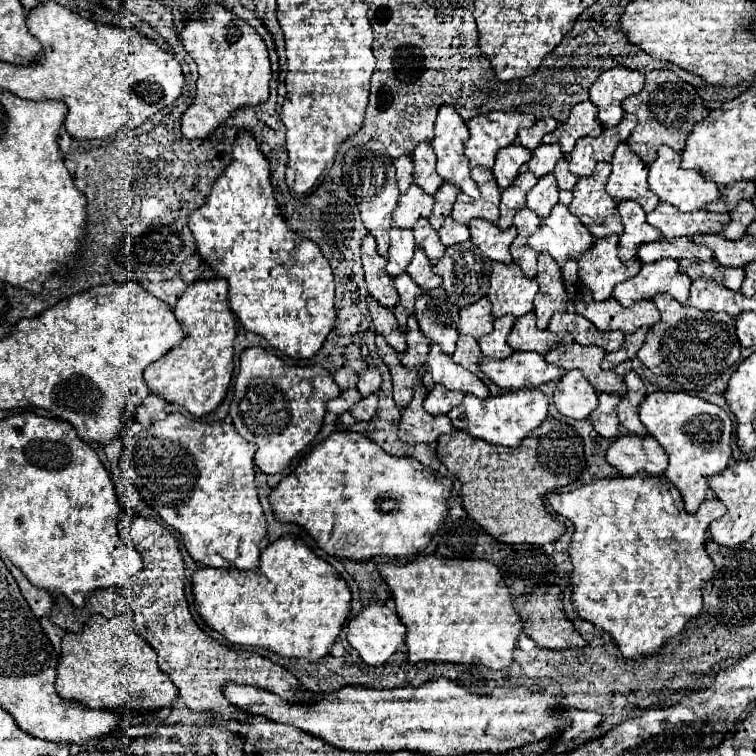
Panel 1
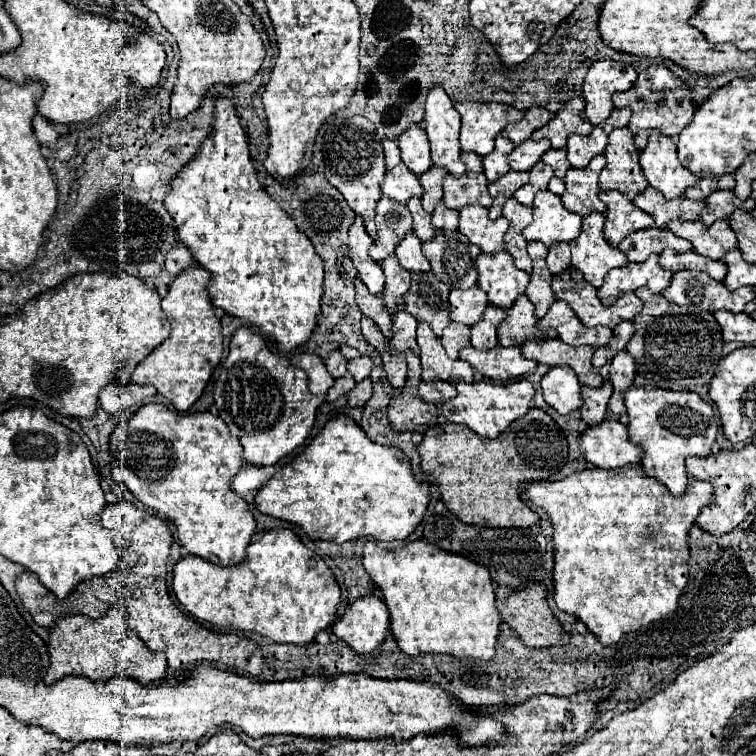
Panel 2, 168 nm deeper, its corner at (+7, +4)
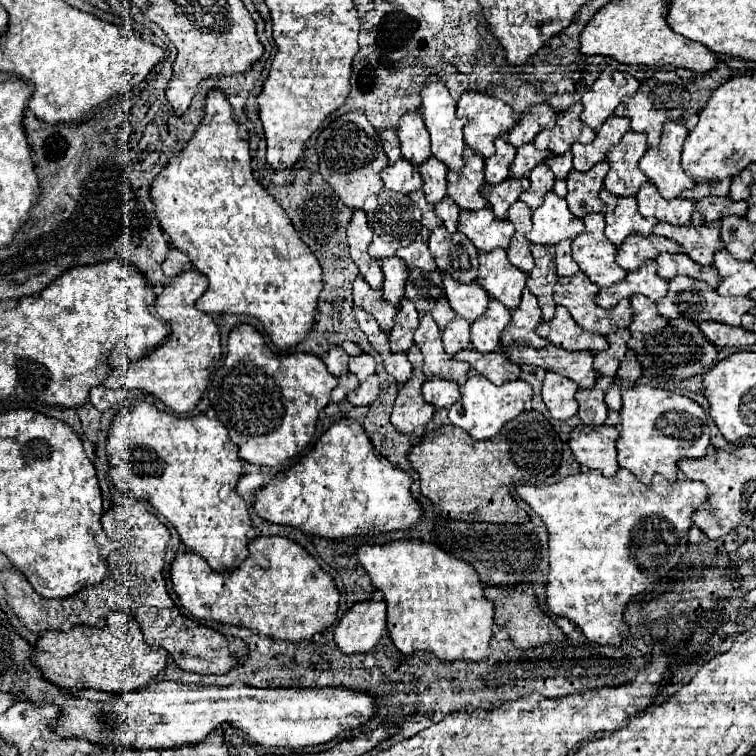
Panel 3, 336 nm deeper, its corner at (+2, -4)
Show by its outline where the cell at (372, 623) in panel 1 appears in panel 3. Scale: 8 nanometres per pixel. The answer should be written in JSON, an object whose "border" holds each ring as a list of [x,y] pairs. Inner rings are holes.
{"border":[[[386,602],[354,604],[334,628],[334,642],[344,654],[370,652],[386,636]]]}

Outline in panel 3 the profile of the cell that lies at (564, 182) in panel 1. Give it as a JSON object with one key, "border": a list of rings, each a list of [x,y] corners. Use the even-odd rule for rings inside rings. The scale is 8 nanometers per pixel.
{"border":[[[572,152],[560,154],[560,156],[552,156],[546,160],[546,166],[554,172],[554,176],[558,180],[564,180],[568,176],[568,172],[572,170]]]}

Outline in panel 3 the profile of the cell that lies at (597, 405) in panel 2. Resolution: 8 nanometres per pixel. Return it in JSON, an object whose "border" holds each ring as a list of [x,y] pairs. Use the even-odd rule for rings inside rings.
{"border":[[[598,378],[596,380],[596,386],[590,388],[590,390],[578,390],[576,392],[576,400],[580,404],[580,410],[578,410],[578,416],[584,424],[588,426],[602,426],[606,416],[608,416],[608,406],[604,402],[604,394],[608,390],[608,386],[612,384],[612,378]]]}

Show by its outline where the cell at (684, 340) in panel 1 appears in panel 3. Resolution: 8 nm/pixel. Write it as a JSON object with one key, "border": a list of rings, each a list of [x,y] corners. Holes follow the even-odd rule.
{"border":[[[632,296],[630,298],[630,304],[634,308],[634,320],[630,324],[630,340],[628,340],[628,348],[632,348],[638,356],[638,362],[642,364],[644,372],[648,376],[660,376],[664,380],[688,380],[692,376],[698,376],[698,374],[706,374],[714,364],[716,364],[716,356],[718,356],[718,348],[706,340],[704,332],[700,330],[700,326],[692,320],[686,320],[686,318],[666,318],[666,316],[660,316],[658,314],[658,308],[656,308],[656,302],[650,300],[648,296]]]}

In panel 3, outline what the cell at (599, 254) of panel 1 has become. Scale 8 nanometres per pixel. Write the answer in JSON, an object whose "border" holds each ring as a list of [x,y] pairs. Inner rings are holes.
{"border":[[[604,214],[584,216],[584,232],[572,242],[572,258],[580,270],[600,288],[626,278],[626,270],[616,264],[618,248],[604,236]]]}

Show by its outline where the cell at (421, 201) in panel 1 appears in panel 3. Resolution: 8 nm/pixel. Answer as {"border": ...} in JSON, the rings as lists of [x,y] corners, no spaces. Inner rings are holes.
{"border":[[[400,158],[394,166],[388,166],[382,172],[382,180],[384,180],[386,190],[394,190],[402,194],[412,194],[422,188],[422,178],[420,178],[418,168],[408,164],[408,160],[404,158]]]}

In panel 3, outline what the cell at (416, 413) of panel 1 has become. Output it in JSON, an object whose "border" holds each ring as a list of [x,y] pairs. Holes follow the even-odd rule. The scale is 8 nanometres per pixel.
{"border":[[[418,346],[410,348],[408,360],[414,366],[412,378],[398,390],[398,398],[392,410],[392,424],[398,432],[402,434],[414,434],[416,428],[428,428],[432,416],[434,416],[434,406],[426,404],[422,398],[422,384],[426,382],[424,372],[422,372],[422,354]]]}

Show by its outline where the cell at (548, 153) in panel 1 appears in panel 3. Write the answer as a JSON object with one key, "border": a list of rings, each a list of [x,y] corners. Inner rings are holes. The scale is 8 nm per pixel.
{"border":[[[526,144],[524,148],[516,150],[516,158],[514,158],[512,166],[510,166],[510,176],[512,178],[528,176],[534,166],[542,164],[550,156],[552,156],[550,150],[538,150],[538,148],[534,148],[534,144]]]}

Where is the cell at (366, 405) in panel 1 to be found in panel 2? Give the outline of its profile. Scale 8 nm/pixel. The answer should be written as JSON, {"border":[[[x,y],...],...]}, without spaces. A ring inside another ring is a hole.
{"border":[[[365,378],[365,380],[363,380],[363,382],[359,382],[353,390],[349,390],[349,392],[347,392],[349,406],[363,406],[363,404],[371,398],[371,392],[373,392],[371,378]]]}

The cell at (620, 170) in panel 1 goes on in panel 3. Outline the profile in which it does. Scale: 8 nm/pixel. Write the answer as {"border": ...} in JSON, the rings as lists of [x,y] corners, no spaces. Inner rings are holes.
{"border":[[[626,132],[620,144],[608,152],[610,170],[604,178],[604,188],[614,196],[636,196],[638,188],[648,182],[648,178],[640,172],[638,160],[648,150],[646,134]]]}

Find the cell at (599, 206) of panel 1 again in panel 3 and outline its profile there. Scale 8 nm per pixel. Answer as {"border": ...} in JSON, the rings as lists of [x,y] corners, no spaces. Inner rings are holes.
{"border":[[[598,162],[586,174],[578,170],[570,172],[570,176],[566,178],[568,182],[566,202],[574,216],[584,218],[588,212],[604,212],[604,204],[598,198],[598,194],[602,190],[602,182],[604,182],[608,168],[610,168],[608,162]]]}

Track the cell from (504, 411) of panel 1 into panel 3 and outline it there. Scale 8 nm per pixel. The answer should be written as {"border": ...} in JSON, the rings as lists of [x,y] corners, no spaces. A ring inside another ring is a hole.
{"border":[[[484,376],[468,378],[460,386],[460,392],[462,392],[462,400],[450,406],[448,418],[454,426],[466,430],[476,440],[494,438],[502,430],[504,424],[514,420],[524,410],[524,402],[528,402],[532,398],[532,386],[524,380],[514,380],[514,382],[506,382],[502,386],[496,386]]]}

